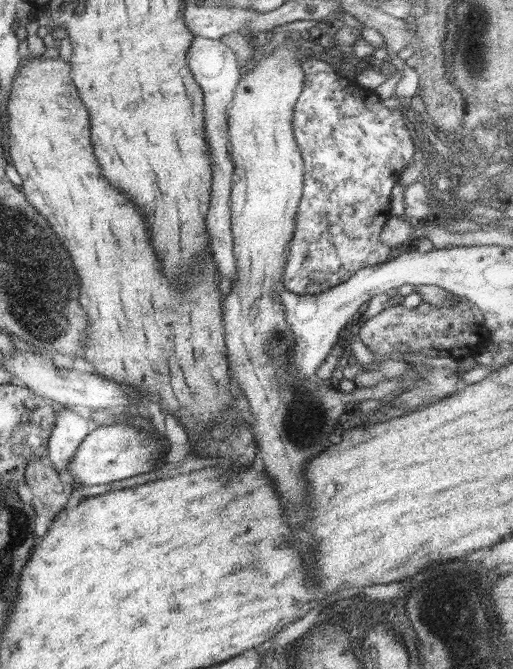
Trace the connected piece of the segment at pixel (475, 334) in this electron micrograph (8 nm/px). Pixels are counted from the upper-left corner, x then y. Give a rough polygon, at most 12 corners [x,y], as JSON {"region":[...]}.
{"region":[[389,304],[360,323],[380,362],[410,354],[475,357],[491,342],[481,310]]}

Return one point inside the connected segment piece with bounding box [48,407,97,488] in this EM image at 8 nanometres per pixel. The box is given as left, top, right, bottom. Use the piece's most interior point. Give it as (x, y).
(70, 428)

